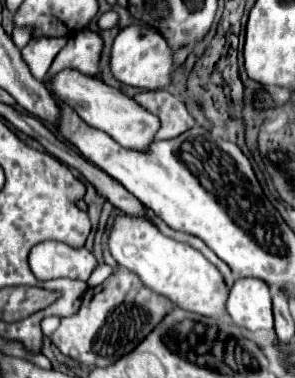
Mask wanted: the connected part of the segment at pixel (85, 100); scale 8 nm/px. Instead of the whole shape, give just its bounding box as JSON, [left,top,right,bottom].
[53,70,161,152]

